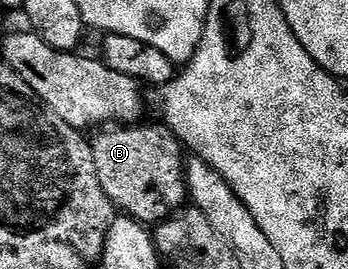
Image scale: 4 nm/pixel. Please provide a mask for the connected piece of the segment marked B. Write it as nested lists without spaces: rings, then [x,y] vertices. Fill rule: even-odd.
[[[165,123],[146,124],[103,128],[95,132],[98,134],[92,137],[92,144],[100,187],[104,187],[104,195],[108,195],[115,210],[147,227],[154,227],[187,204],[186,161],[182,157],[182,142]]]

